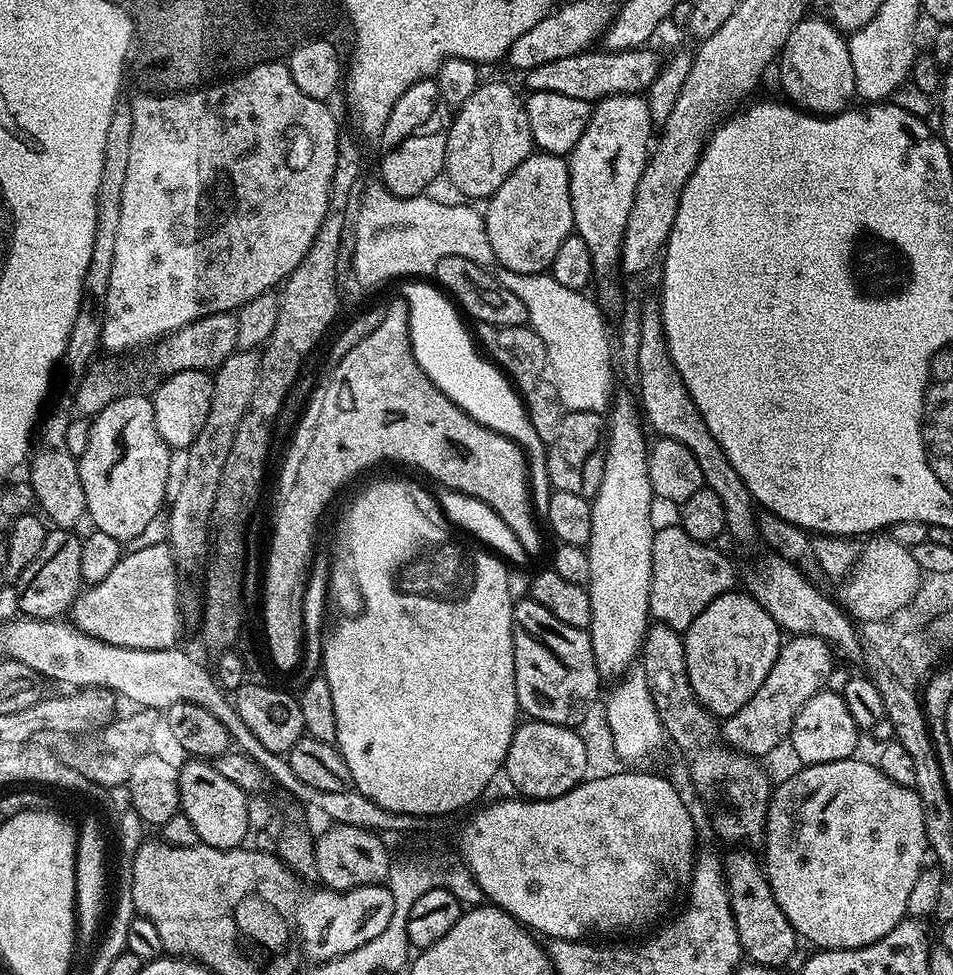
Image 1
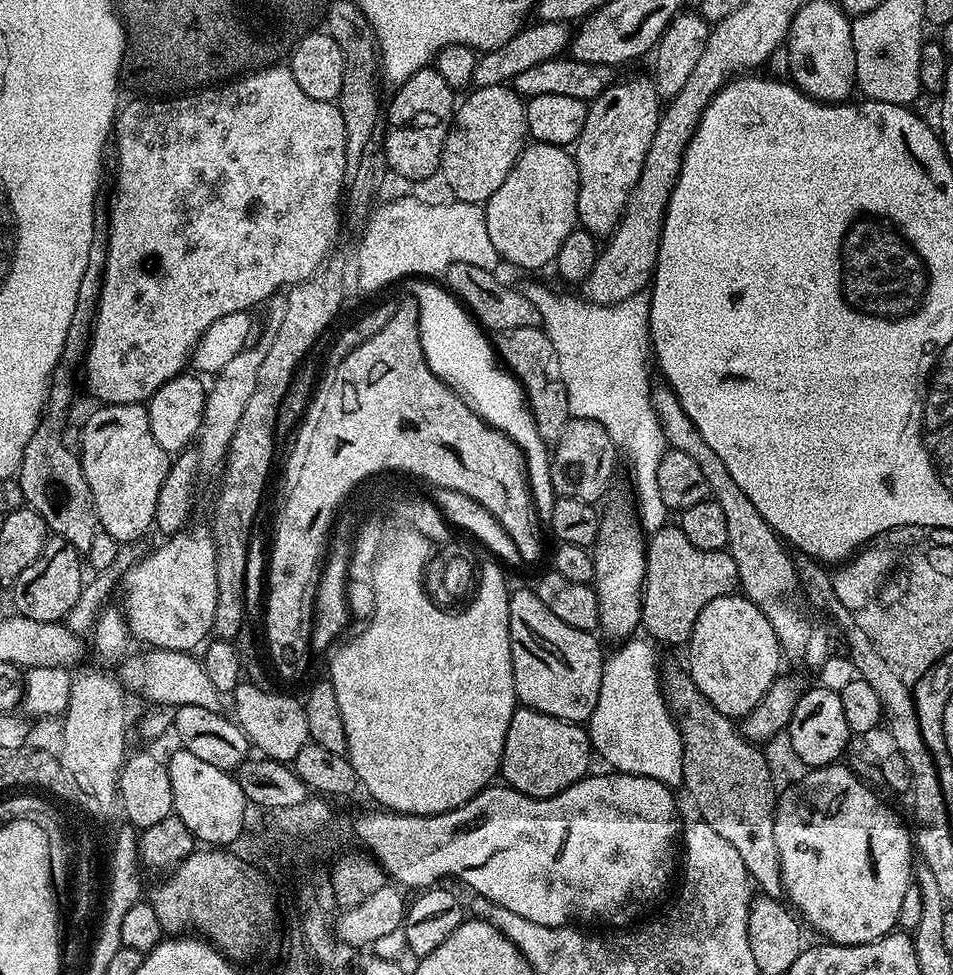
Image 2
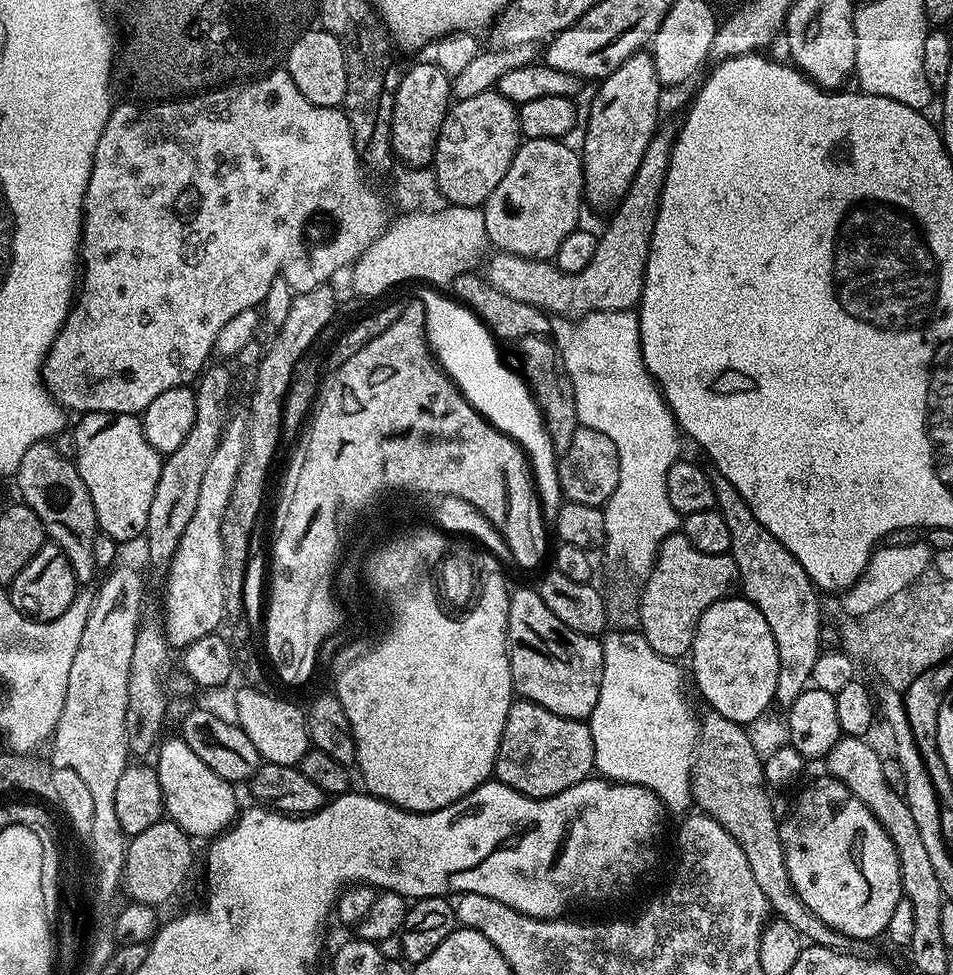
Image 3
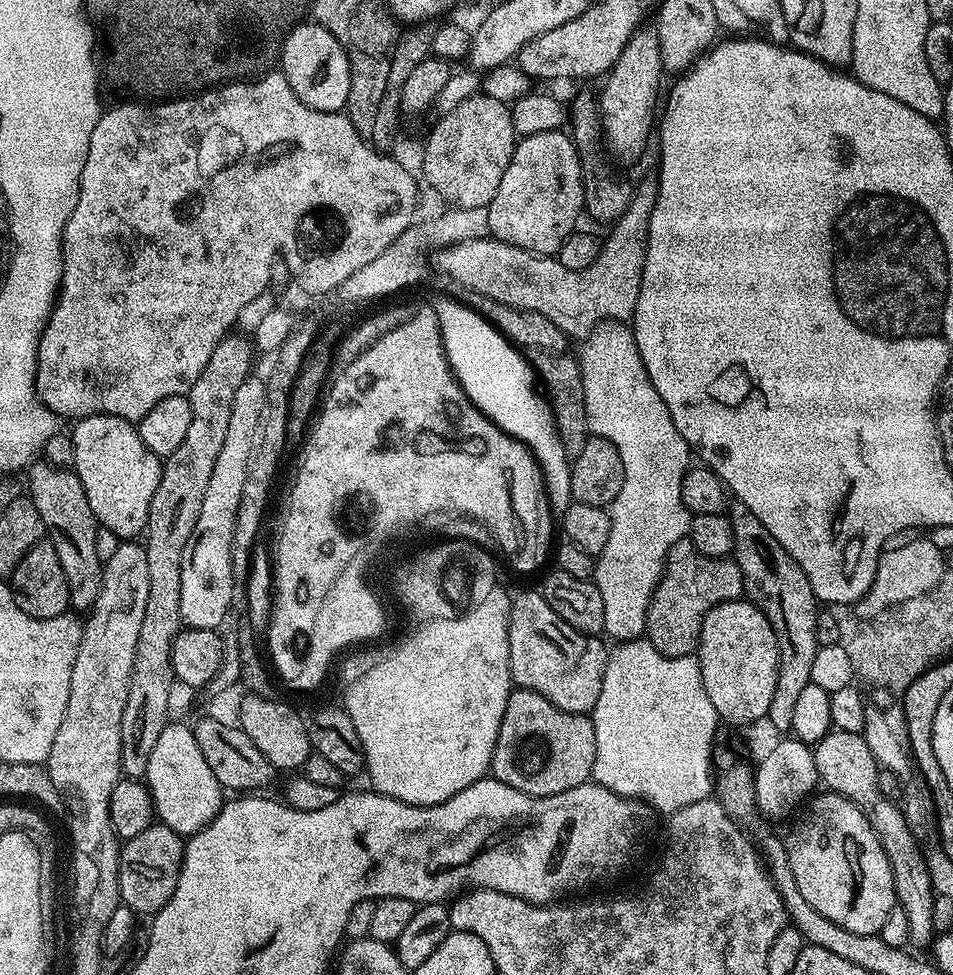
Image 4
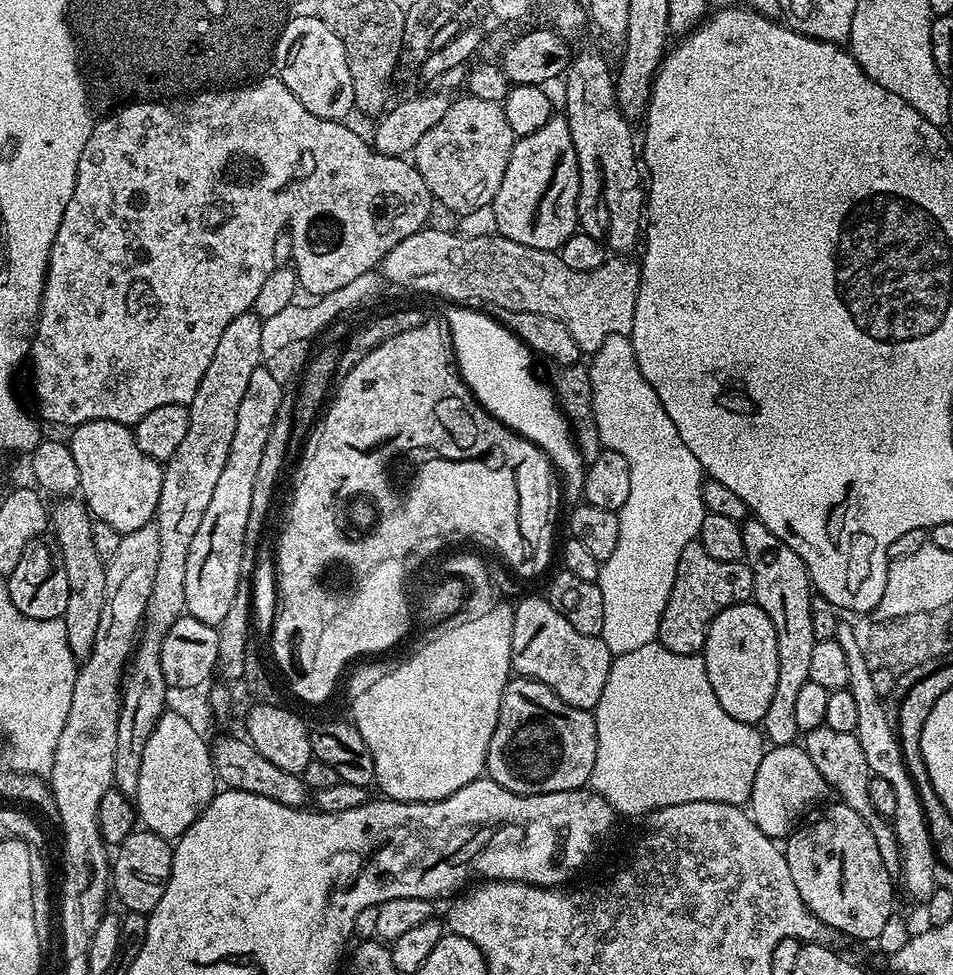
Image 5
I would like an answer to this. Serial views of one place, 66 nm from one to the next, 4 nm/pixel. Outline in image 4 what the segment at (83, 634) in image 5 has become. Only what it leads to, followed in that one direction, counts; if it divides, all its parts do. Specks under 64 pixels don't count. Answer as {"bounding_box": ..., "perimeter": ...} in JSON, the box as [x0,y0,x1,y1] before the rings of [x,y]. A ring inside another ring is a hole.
{"bounding_box":[26,462,104,611],"perimeter":[[[47,462],[31,465],[26,478],[28,496],[42,517],[48,538],[58,553],[66,577],[69,605],[75,610],[89,611],[95,604],[103,584],[104,561],[98,558],[97,530],[99,525],[86,501],[85,488],[75,471],[58,469]]]}

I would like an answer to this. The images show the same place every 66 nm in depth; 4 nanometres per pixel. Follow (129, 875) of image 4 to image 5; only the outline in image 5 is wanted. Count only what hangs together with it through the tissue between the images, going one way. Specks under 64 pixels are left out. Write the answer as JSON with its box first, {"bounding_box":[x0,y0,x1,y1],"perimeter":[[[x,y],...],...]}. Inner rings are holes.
{"bounding_box":[110,830,173,914],"perimeter":[[[133,830],[115,849],[110,860],[110,888],[115,899],[117,896],[125,904],[123,907],[127,911],[147,914],[154,910],[154,906],[158,906],[158,898],[166,894],[166,882],[170,882],[173,851],[169,841],[147,830]]]}

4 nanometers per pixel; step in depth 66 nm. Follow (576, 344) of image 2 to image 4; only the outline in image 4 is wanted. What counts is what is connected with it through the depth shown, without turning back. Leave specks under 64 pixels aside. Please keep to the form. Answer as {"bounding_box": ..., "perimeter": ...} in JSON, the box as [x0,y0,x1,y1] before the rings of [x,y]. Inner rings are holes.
{"bounding_box":[578,323,693,642],"perimeter":[[[602,323],[583,337],[581,344],[584,345],[578,351],[578,359],[588,431],[616,447],[624,471],[622,490],[618,490],[618,498],[612,500],[608,513],[610,542],[606,542],[606,550],[602,550],[594,560],[594,583],[598,594],[602,594],[602,606],[606,609],[604,632],[612,635],[616,642],[639,640],[648,626],[648,606],[664,572],[670,546],[685,539],[692,524],[693,515],[682,502],[682,478],[690,467],[690,449],[682,434],[678,434],[678,426],[674,426],[674,418],[670,418],[666,402],[658,398],[658,390],[654,390],[646,374],[636,339],[627,323]]]}

